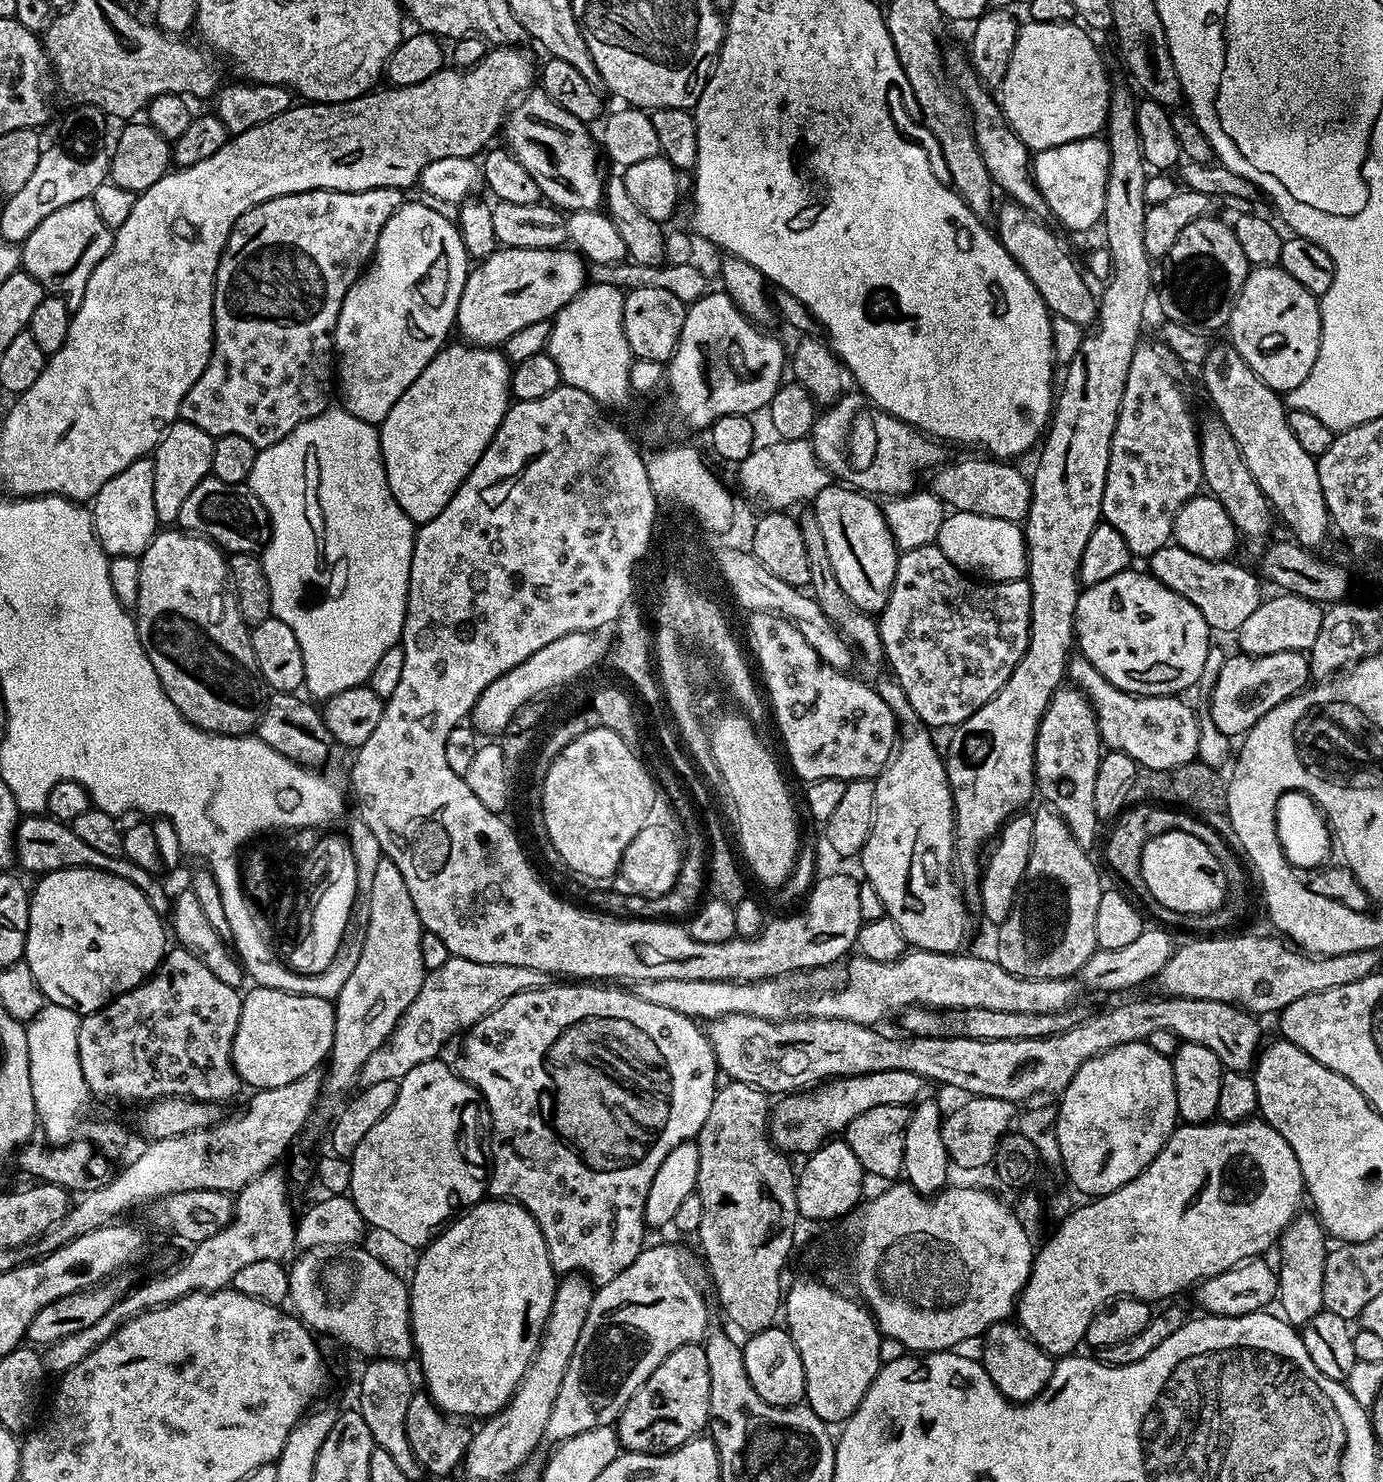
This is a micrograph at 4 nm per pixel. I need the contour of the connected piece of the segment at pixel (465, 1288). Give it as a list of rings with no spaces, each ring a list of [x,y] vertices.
[[[485,1198],[479,1204],[473,1204],[463,1214],[457,1215],[421,1251],[418,1268],[410,1281],[408,1314],[412,1325],[412,1346],[415,1355],[417,1357],[420,1355],[420,1372],[424,1375],[425,1384],[423,1384],[423,1387],[441,1412],[453,1418],[465,1418],[464,1416],[487,1418],[493,1416],[495,1412],[500,1412],[508,1405],[509,1398],[511,1398],[516,1387],[520,1384],[520,1379],[526,1374],[528,1363],[531,1362],[537,1346],[540,1345],[540,1337],[544,1335],[544,1327],[548,1321],[550,1306],[554,1302],[557,1283],[558,1276],[557,1273],[552,1271],[552,1263],[548,1257],[548,1247],[538,1222],[515,1200]]]

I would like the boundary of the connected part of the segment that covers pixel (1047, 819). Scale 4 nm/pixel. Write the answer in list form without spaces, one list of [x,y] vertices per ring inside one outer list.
[[[1040,806],[1032,816],[1034,842],[1030,862],[1016,891],[1010,914],[995,929],[994,959],[1010,974],[1035,980],[1072,978],[1096,953],[1094,921],[1102,885],[1087,851],[1072,837],[1071,830],[1058,813]]]

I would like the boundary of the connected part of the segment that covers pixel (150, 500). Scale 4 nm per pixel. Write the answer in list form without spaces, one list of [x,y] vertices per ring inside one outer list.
[[[145,458],[130,462],[122,474],[114,474],[90,501],[94,530],[107,556],[141,557],[156,537],[158,521],[154,514],[154,466]]]

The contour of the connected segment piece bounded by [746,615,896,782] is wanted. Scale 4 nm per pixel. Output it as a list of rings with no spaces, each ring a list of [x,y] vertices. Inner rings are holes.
[[[777,615],[775,620],[753,620],[748,616],[746,628],[746,644],[750,652],[752,647],[752,652],[756,655],[754,664],[762,681],[763,691],[770,701],[771,715],[776,715],[776,724],[780,727],[780,736],[784,739],[784,748],[788,751],[788,760],[792,763],[793,770],[804,782],[822,778],[838,778],[847,782],[872,780],[879,776],[894,748],[892,735],[896,732],[896,716],[892,713],[893,705],[883,701],[871,683],[856,676],[855,680],[847,671],[840,671],[824,662],[786,617]]]

